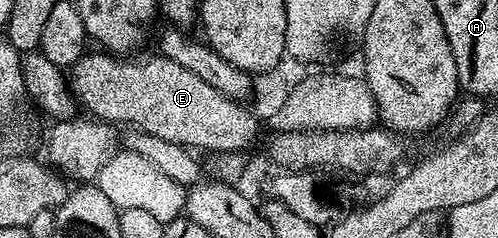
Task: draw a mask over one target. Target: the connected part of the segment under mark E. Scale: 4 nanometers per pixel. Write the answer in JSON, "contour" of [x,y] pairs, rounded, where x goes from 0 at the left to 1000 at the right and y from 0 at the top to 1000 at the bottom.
{"contour":[[[175,218],[165,235],[159,256],[143,286],[143,382],[147,408],[153,416],[153,441],[173,462],[173,483],[185,487],[189,500],[201,504],[209,517],[257,521],[261,534],[275,534],[283,550],[301,559],[303,571],[315,571],[321,588],[335,588],[351,605],[373,618],[390,622],[398,613],[404,630],[428,630],[426,639],[492,639],[492,626],[506,605],[516,580],[516,496],[500,462],[490,462],[482,424],[448,403],[432,370],[424,370],[424,353],[416,353],[408,336],[400,336],[400,319],[392,319],[392,303],[376,303],[376,286],[367,286],[367,269],[351,269],[351,252],[329,235],[313,235],[315,244],[275,244],[269,261],[257,261],[257,239],[229,235],[219,218],[201,218],[203,227],[187,227]]]}

